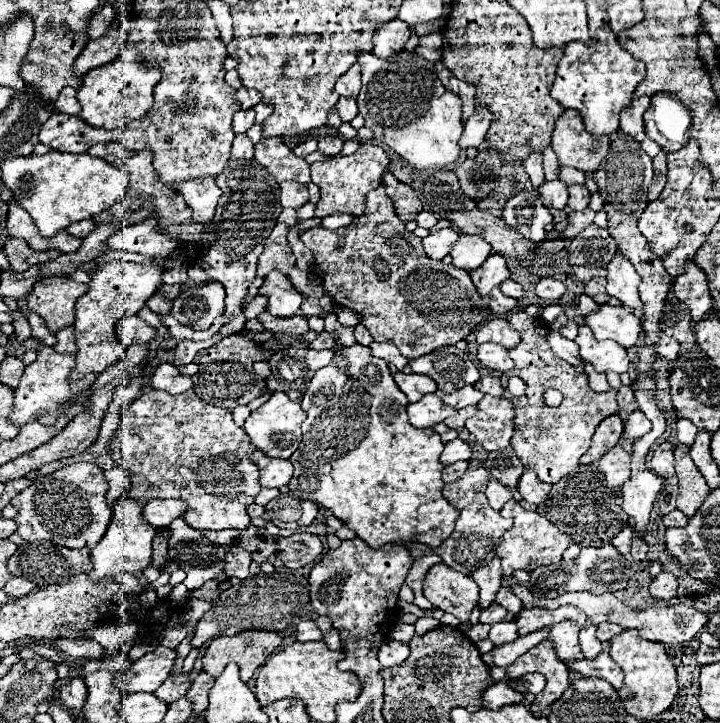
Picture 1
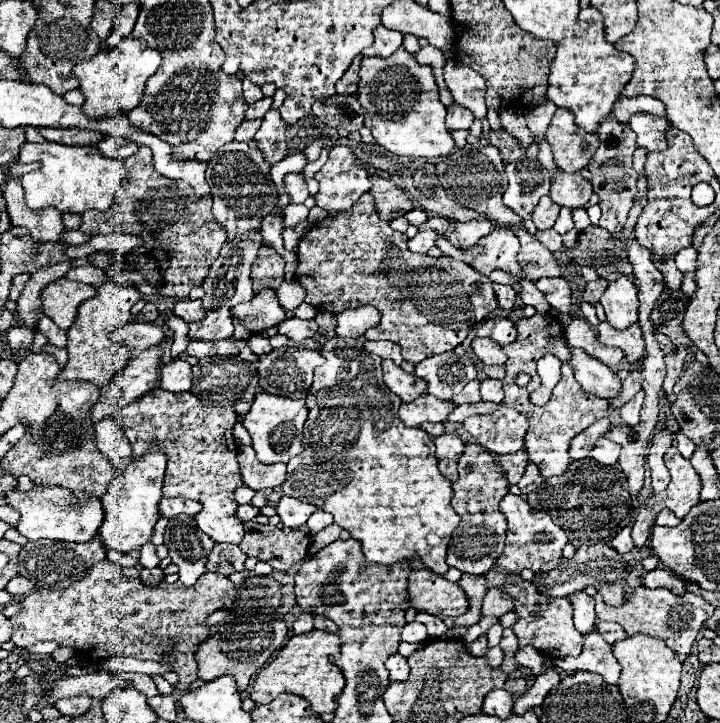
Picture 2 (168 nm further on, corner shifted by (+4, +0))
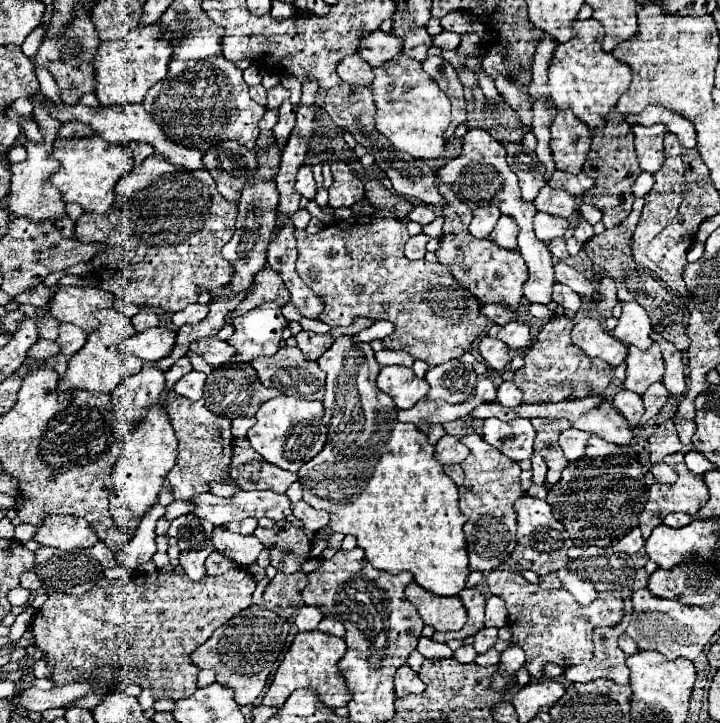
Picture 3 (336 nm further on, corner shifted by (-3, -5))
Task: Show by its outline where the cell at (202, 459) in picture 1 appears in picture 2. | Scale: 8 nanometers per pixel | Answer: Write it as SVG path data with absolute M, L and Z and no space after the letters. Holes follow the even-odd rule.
M153 388L143 398L119 410L115 418L129 438L135 460L143 458L149 446L159 446L159 450L165 450L167 472L163 494L197 500L203 504L201 512L195 514L199 530L203 530L213 542L239 544L243 538L243 522L235 518L235 510L239 506L235 502L235 490L243 486L243 478L237 462L239 450L233 438L233 426L237 422L235 408L205 406L191 392L175 394Z

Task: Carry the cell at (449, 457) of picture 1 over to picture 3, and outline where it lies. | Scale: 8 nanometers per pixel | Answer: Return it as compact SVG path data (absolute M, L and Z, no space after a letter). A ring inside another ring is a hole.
M444 435L436 447L434 447L434 457L440 463L460 463L462 459L468 457L468 447L460 443L460 439L452 437L452 435Z

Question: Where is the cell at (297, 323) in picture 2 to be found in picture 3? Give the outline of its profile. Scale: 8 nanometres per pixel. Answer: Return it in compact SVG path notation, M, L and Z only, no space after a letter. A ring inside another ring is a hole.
M300 331L296 335L296 341L298 341L298 347L300 351L306 355L306 359L310 361L318 361L320 355L330 349L332 345L332 335L330 333L324 333L324 335L318 335L318 333L308 333L308 331Z

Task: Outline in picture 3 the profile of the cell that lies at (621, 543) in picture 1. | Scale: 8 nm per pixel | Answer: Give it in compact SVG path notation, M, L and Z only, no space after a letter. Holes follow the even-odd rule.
M638 527L632 529L626 537L622 537L616 543L616 549L618 551L624 551L624 553L638 553L642 547L644 547L644 539L642 539L642 533L640 533Z

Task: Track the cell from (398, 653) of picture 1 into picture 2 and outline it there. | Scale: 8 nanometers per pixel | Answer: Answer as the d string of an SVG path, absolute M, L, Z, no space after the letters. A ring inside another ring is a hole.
M393 654L391 658L387 658L387 670L391 674L391 680L407 680L409 678L409 666L407 660L401 654Z

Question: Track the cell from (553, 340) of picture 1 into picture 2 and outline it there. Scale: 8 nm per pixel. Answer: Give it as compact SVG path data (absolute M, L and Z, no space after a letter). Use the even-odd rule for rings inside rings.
M571 348L569 364L575 372L575 380L581 384L585 392L591 392L599 398L615 398L619 394L621 382L617 374L603 362L591 358L583 350Z

